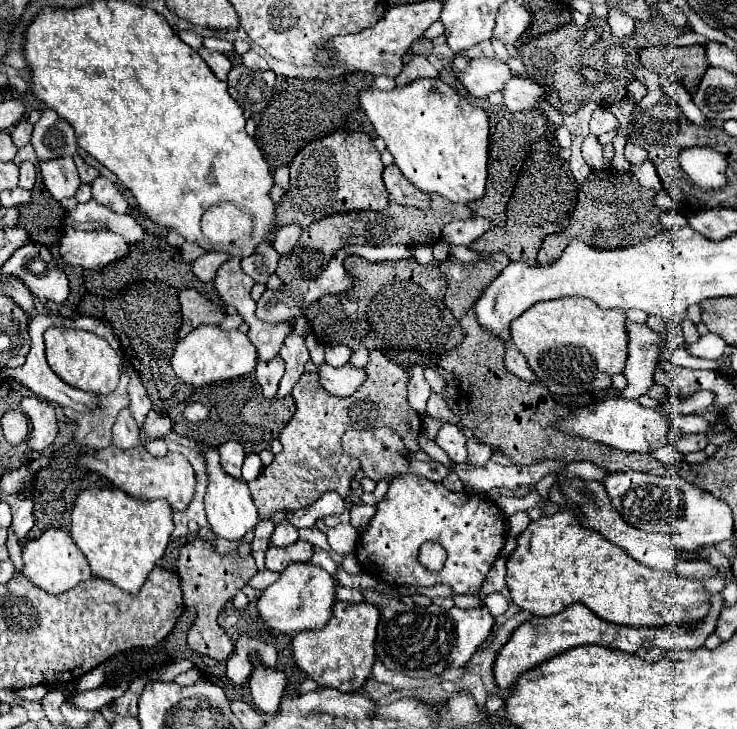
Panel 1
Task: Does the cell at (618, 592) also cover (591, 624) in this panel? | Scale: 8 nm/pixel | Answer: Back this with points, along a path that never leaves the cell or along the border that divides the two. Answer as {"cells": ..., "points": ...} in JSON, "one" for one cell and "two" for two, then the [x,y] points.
{"cells":"two","points":[[532,616],[548,617],[556,615],[569,605],[579,602],[591,609],[597,617],[617,625],[638,628],[668,626],[690,628]]}

